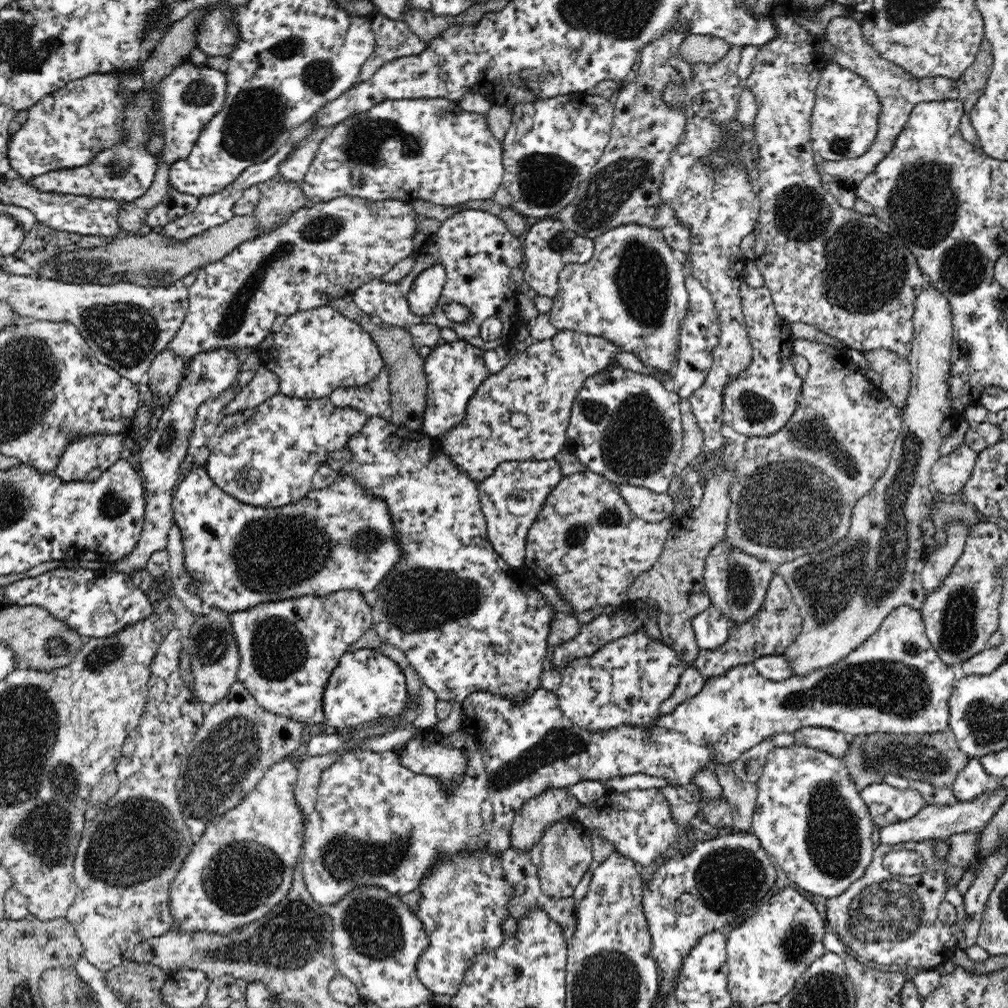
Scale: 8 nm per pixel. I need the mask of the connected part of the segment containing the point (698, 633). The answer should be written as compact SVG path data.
M711 603L706 610L691 618L690 625L698 646L704 650L712 650L728 640L731 620L728 616L724 616L714 603Z

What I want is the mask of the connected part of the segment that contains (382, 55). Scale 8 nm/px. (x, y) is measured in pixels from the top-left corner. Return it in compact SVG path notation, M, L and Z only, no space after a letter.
M374 12L370 19L375 34L374 50L360 66L358 82L372 78L372 74L384 64L397 58L420 54L426 48L426 43L411 31L404 20L392 20L378 12Z

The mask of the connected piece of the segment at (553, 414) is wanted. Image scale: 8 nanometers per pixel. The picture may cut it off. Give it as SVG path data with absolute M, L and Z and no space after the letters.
M557 331L549 339L533 343L526 351L518 351L500 372L489 374L475 390L467 402L465 418L452 430L437 438L443 454L478 483L488 478L498 464L512 460L549 460L564 450L567 442L566 430L570 420L572 405L583 382L600 372L622 353L617 344L602 338L590 336L580 331Z

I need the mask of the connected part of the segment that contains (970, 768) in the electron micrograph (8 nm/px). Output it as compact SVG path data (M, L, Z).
M969 758L968 764L958 772L953 784L953 794L957 801L972 802L986 792L993 778L982 766L978 758Z

